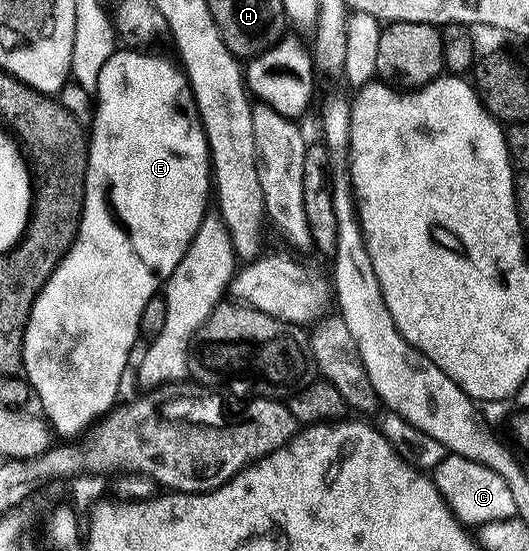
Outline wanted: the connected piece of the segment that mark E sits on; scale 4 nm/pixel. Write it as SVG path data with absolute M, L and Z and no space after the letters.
M119 50L103 66L103 74L99 74L99 86L95 93L97 99L97 117L91 124L89 140L89 169L86 176L86 200L83 210L83 222L73 244L73 249L65 255L55 274L47 282L47 286L39 294L35 306L29 315L29 325L25 328L25 345L23 346L23 376L30 389L41 399L41 408L51 425L52 431L61 438L80 438L90 431L102 418L118 407L117 395L121 392L121 383L125 380L125 371L129 368L129 359L133 356L133 347L141 336L141 319L153 299L175 274L179 262L187 254L195 234L199 234L199 226L206 218L207 209L211 204L211 193L215 181L211 171L209 140L205 136L205 126L197 111L197 102L193 98L193 87L189 78L176 63L164 60L161 56L152 56L149 50Z

